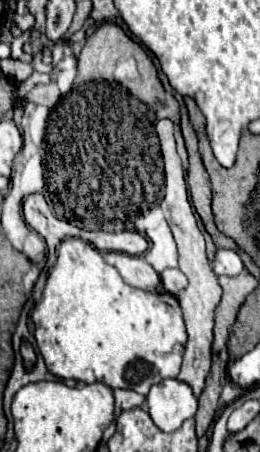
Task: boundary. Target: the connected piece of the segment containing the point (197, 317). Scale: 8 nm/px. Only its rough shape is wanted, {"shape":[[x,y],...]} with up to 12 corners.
{"shape":[[172,121],[156,133],[166,169],[162,211],[188,287],[178,293],[188,345],[178,381],[196,397],[212,365],[222,287],[188,201]]}

